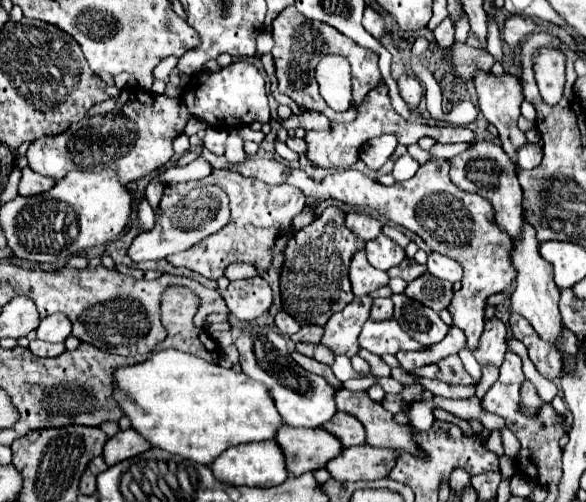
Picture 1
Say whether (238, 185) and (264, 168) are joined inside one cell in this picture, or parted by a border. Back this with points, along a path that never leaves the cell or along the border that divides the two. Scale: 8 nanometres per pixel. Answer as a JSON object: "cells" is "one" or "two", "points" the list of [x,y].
{"cells":"two","points":[[212,168],[230,168],[230,170],[241,172],[241,175],[245,177],[257,178],[259,181],[269,185],[287,184],[299,188]]}

